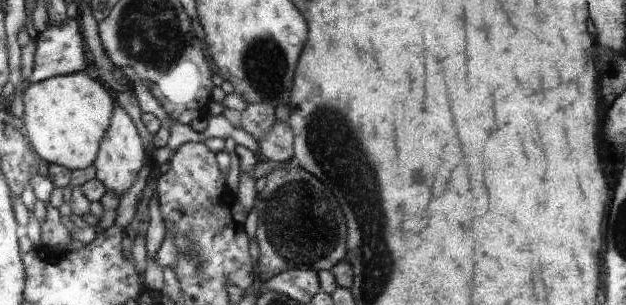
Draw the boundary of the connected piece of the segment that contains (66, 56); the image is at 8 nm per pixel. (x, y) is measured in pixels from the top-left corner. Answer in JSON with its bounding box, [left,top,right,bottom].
[29,18,85,83]

